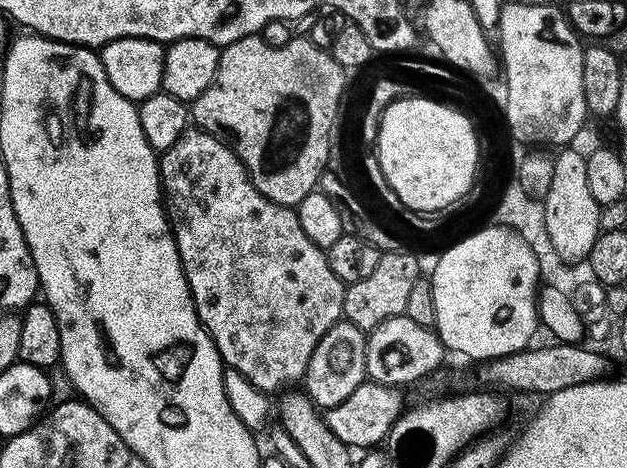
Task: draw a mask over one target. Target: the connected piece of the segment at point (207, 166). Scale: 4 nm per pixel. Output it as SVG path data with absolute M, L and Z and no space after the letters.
M186 128L179 136L179 140L175 140L175 144L171 144L171 148L167 148L160 155L159 169L161 171L163 205L173 232L173 239L177 245L181 267L193 297L195 312L199 316L203 328L211 336L215 348L221 354L221 361L228 369L239 372L239 376L247 376L247 380L251 380L251 384L255 384L255 388L259 388L270 396L300 383L307 372L311 352L315 352L315 344L319 344L319 340L323 340L323 336L327 336L327 328L331 328L343 318L343 296L346 285L339 280L339 276L335 276L335 272L331 272L328 253L319 249L315 244L311 244L307 232L303 232L303 228L299 224L296 209L291 206L276 206L271 200L267 200L267 196L263 196L263 192L259 192L259 188L253 186L249 173L246 172L244 164L239 160L233 147L226 142L221 142L215 136L211 136L205 130Z

